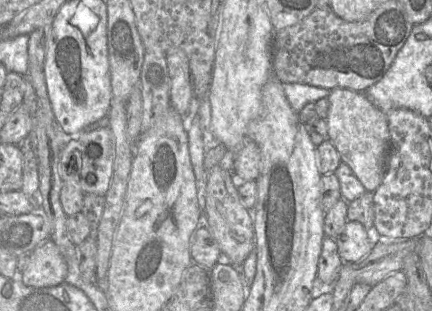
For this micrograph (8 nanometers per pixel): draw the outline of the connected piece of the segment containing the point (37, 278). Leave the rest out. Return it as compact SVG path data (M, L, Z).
M48 239L30 253L22 282L35 288L53 287L65 283L66 275L67 264L56 244Z

